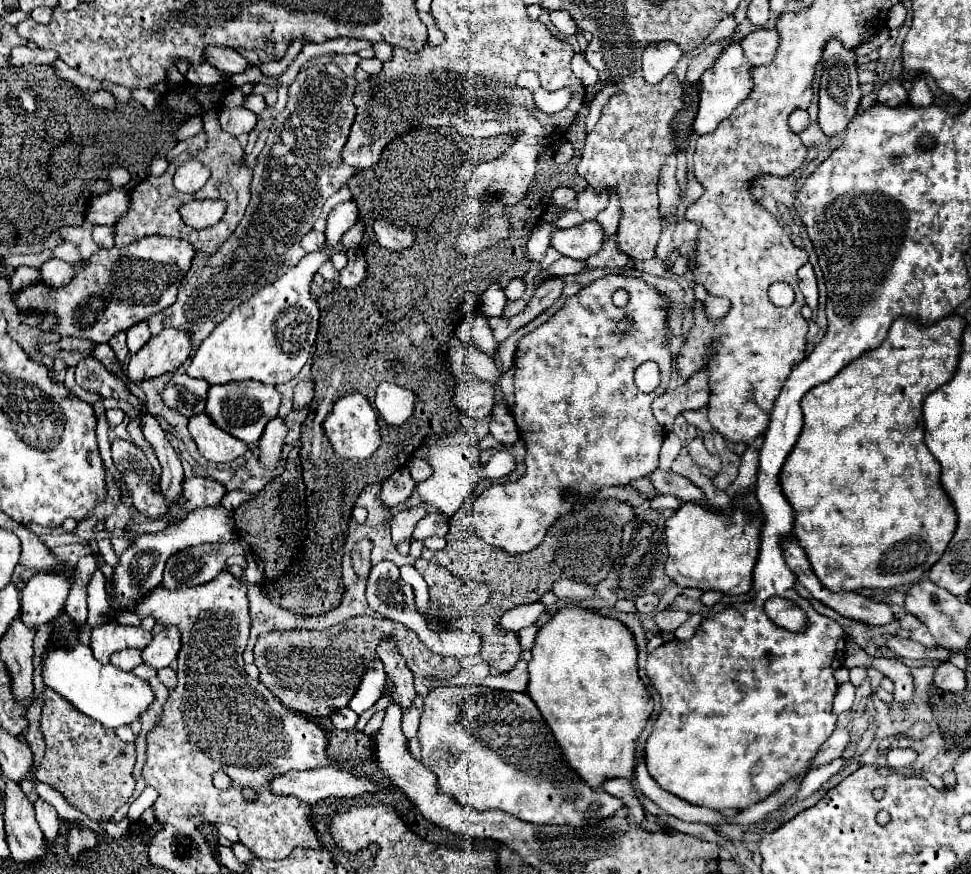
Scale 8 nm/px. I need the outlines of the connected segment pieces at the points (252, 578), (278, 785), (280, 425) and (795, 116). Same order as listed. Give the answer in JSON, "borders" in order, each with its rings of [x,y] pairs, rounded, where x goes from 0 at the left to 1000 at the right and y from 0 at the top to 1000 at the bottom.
{"borders":[[[[257,633],[253,635],[253,644],[255,644],[255,649],[253,649],[253,662],[257,665],[257,667],[262,667],[262,669],[268,669],[270,667],[270,660],[272,660],[272,656],[270,656],[270,651],[268,651],[268,642],[264,642],[264,637],[260,637]]],[[[346,878],[301,882],[280,896],[282,907],[303,910],[319,921],[338,912],[371,912],[375,907],[387,907],[393,903],[377,889],[367,889]]],[[[282,477],[274,486],[274,491],[272,491],[272,495],[270,495],[268,505],[266,505],[268,530],[272,534],[284,537],[286,525],[288,525],[288,518],[290,518],[290,509],[292,509],[295,495],[297,495],[297,489],[295,489],[295,484],[292,484],[290,477]]],[[[820,127],[814,134],[814,148],[818,152],[826,152],[832,145],[832,141],[834,141],[834,136],[832,136],[832,129],[830,127]]]]}

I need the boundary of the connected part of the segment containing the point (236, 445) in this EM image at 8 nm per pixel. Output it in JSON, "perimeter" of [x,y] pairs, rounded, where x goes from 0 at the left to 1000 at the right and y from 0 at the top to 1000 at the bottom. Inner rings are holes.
{"perimeter":[[[212,473],[198,477],[194,482],[194,493],[196,493],[198,502],[202,505],[206,521],[212,527],[235,530],[235,527],[249,523],[255,516],[255,509],[251,505],[231,495],[222,486],[218,486],[218,482],[214,482]]]}

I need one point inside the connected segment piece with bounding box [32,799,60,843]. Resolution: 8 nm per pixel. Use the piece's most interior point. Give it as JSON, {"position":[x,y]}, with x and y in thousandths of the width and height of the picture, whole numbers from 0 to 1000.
{"position":[47,931]}

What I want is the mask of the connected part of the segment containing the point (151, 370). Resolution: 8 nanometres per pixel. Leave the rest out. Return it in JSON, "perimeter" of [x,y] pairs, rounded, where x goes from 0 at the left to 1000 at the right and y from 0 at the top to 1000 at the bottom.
{"perimeter":[[[179,374],[167,376],[165,383],[157,386],[140,406],[134,408],[132,431],[136,436],[148,436],[167,427],[183,422],[198,402],[198,388],[194,379]]]}

